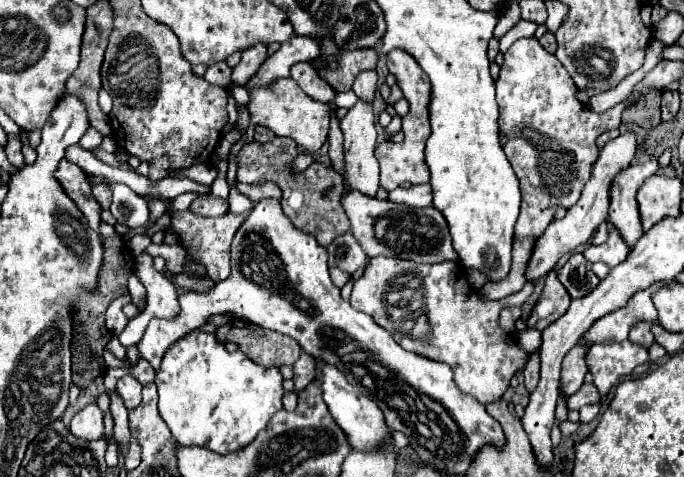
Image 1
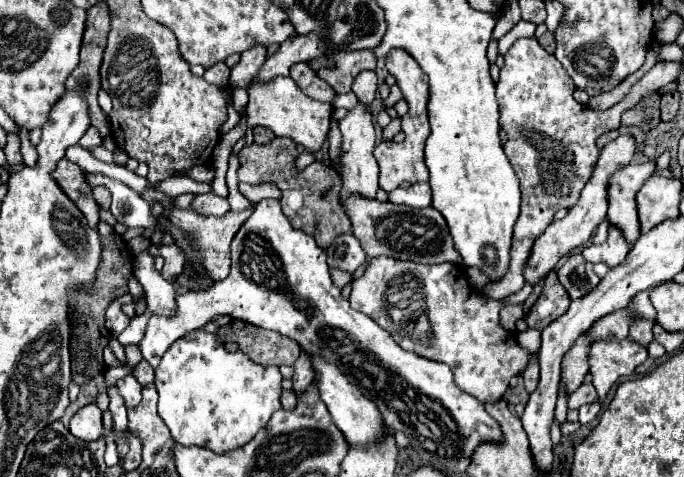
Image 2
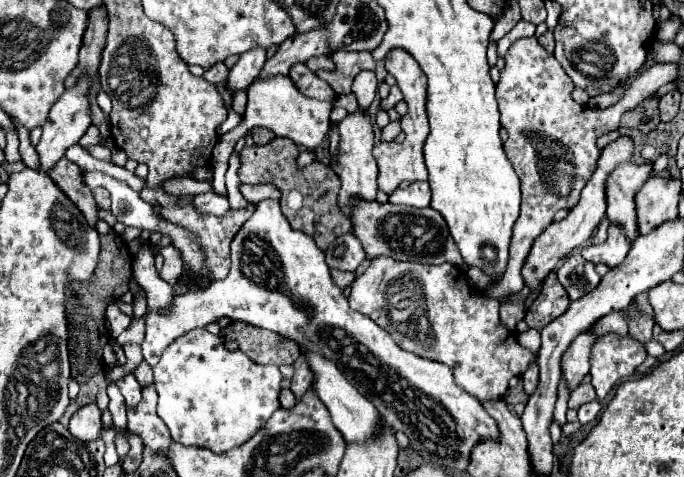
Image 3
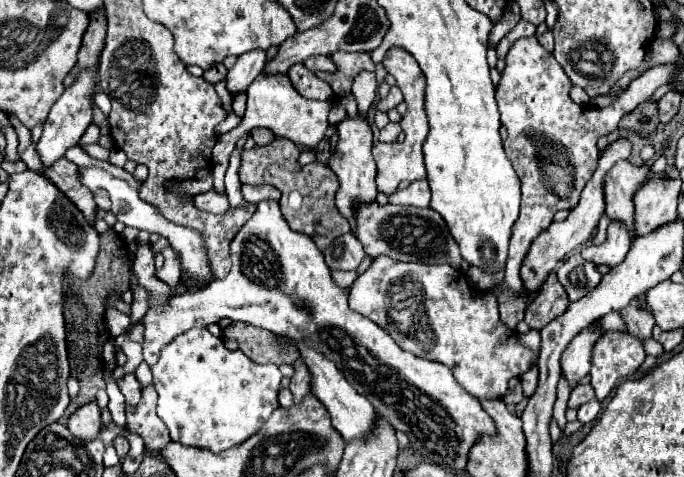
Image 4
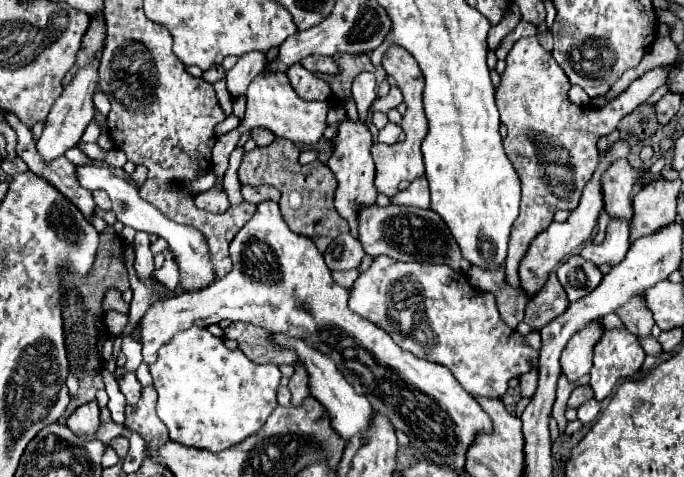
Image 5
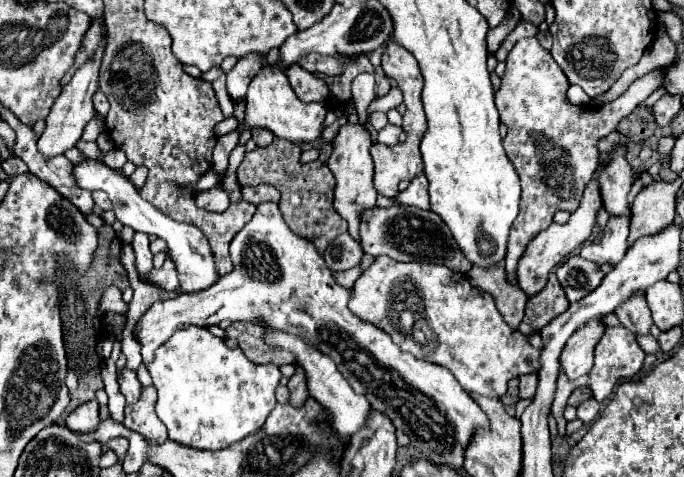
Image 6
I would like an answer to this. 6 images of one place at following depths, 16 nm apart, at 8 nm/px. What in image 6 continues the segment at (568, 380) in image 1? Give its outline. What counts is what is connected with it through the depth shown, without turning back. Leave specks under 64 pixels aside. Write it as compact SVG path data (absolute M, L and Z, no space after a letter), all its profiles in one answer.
M604 316L600 320L592 320L592 324L584 324L584 328L578 328L564 346L564 352L560 356L560 364L568 378L580 378L590 372L594 364L594 348L604 336Z

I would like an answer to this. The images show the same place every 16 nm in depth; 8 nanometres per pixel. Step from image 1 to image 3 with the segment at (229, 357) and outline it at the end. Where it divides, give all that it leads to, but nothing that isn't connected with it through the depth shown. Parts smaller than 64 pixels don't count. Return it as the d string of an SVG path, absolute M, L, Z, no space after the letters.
M194 328L184 336L178 336L160 356L160 362L152 366L154 372L154 388L158 392L158 416L170 430L174 442L184 446L208 448L212 452L226 452L228 448L236 448L250 440L272 416L276 408L280 408L278 394L282 374L278 366L256 364L242 350L226 350L220 336L210 334L206 328Z

